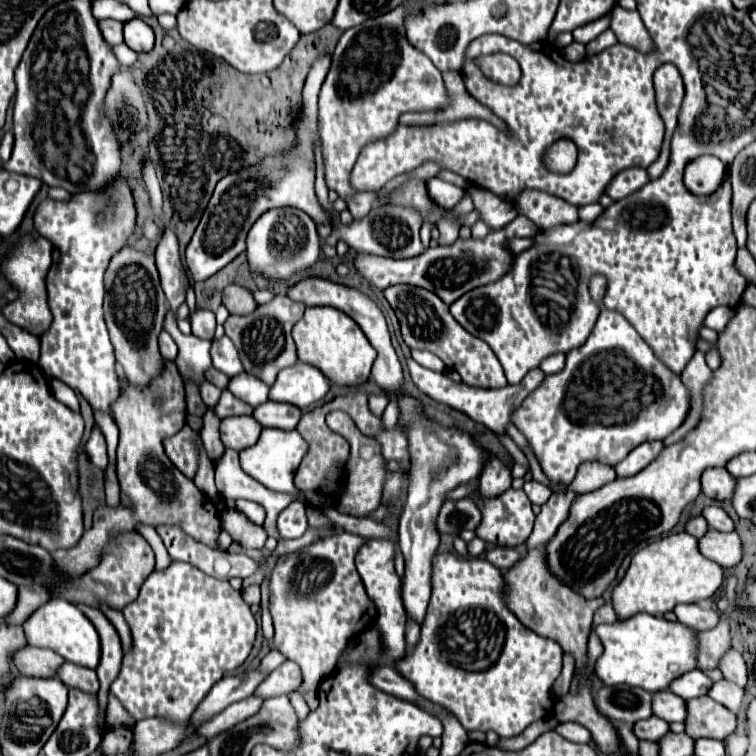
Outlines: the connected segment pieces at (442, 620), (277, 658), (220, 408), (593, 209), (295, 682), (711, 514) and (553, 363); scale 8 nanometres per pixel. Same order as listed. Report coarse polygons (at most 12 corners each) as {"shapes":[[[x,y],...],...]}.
{"shapes":[[[437,552],[397,664],[465,730],[553,710],[563,650],[485,558]],[[275,648],[261,660],[261,668],[271,672],[285,660]],[[223,390],[213,412],[219,418],[251,414],[253,408]],[[587,204],[579,208],[579,218],[585,222],[597,220],[603,208],[595,204]],[[287,660],[255,690],[267,700],[289,694],[301,684],[301,670]],[[719,506],[703,508],[709,528],[735,530],[733,520]],[[565,354],[547,356],[539,364],[545,374],[563,370]]]}

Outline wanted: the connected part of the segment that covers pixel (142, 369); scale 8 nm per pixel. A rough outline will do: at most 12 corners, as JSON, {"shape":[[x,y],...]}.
{"shape":[[125,246],[105,272],[105,322],[133,386],[163,370],[167,300],[155,260]]}

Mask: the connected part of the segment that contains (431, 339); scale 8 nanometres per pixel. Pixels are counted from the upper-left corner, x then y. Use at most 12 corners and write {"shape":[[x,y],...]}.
{"shape":[[395,284],[383,296],[409,348],[437,354],[467,386],[507,386],[489,344],[433,292]]}

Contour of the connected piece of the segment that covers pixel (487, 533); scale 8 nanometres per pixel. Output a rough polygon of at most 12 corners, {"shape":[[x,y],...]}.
{"shape":[[523,490],[471,494],[483,512],[481,540],[517,548],[535,514]]}

